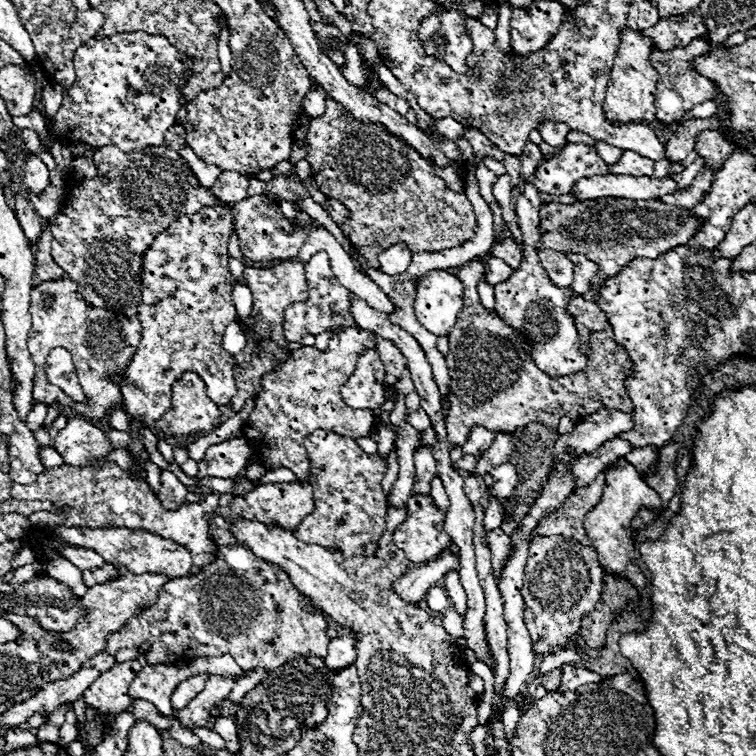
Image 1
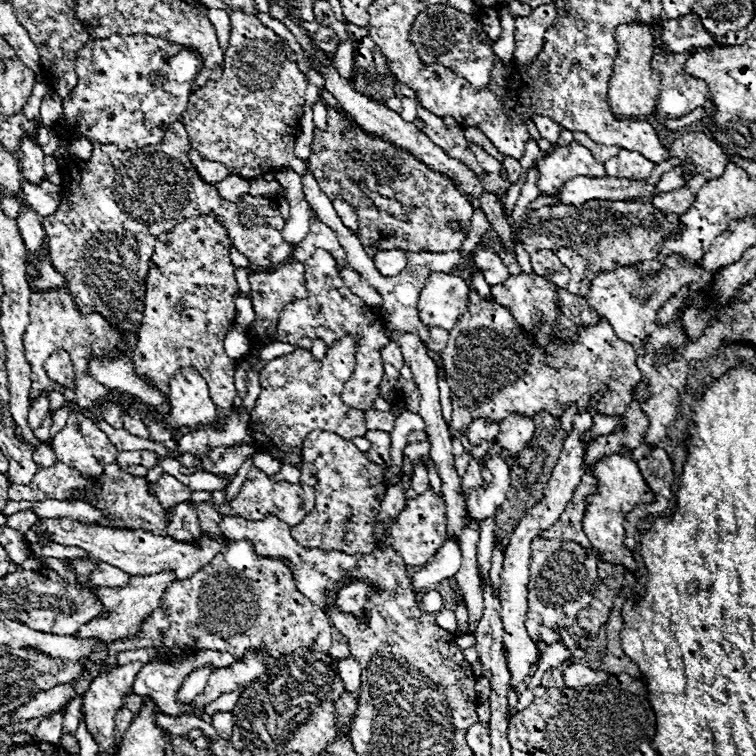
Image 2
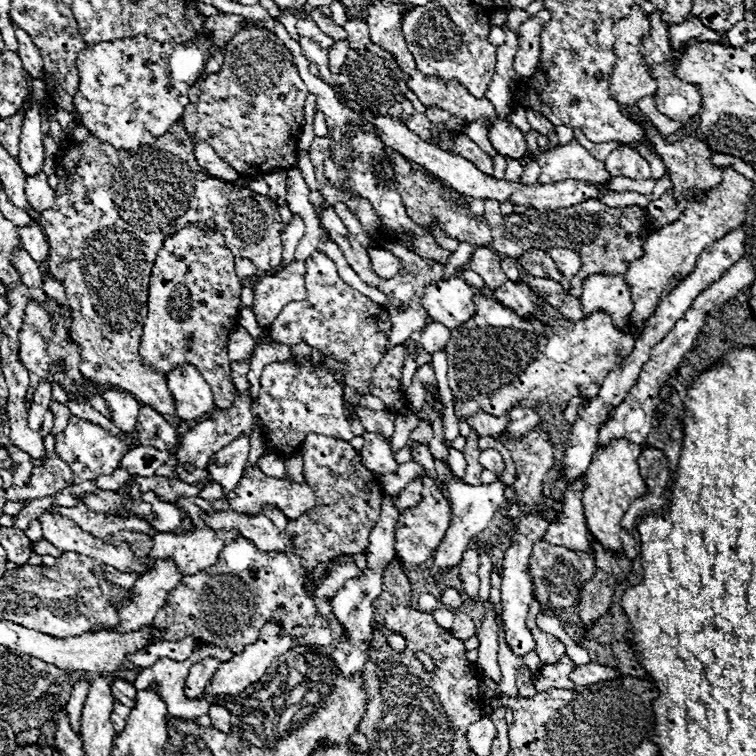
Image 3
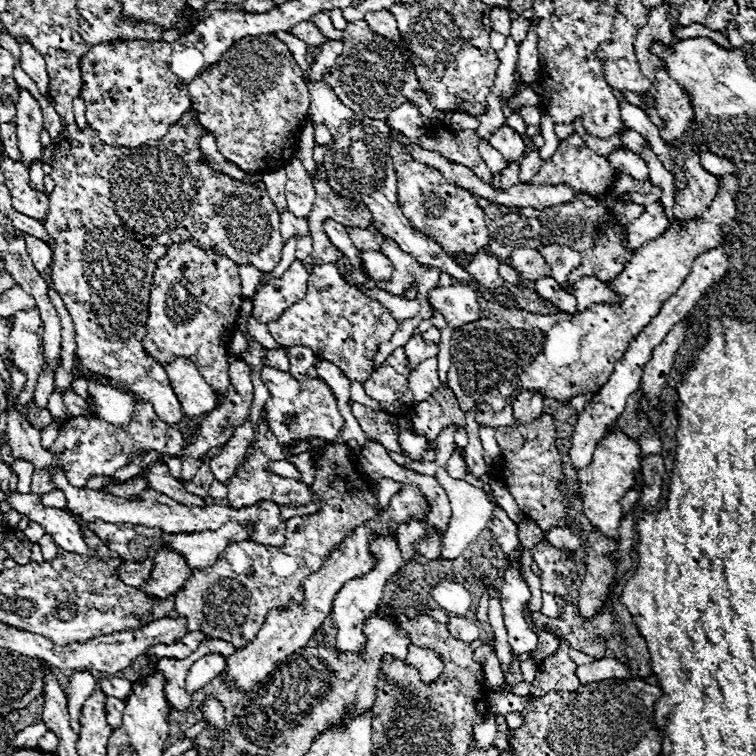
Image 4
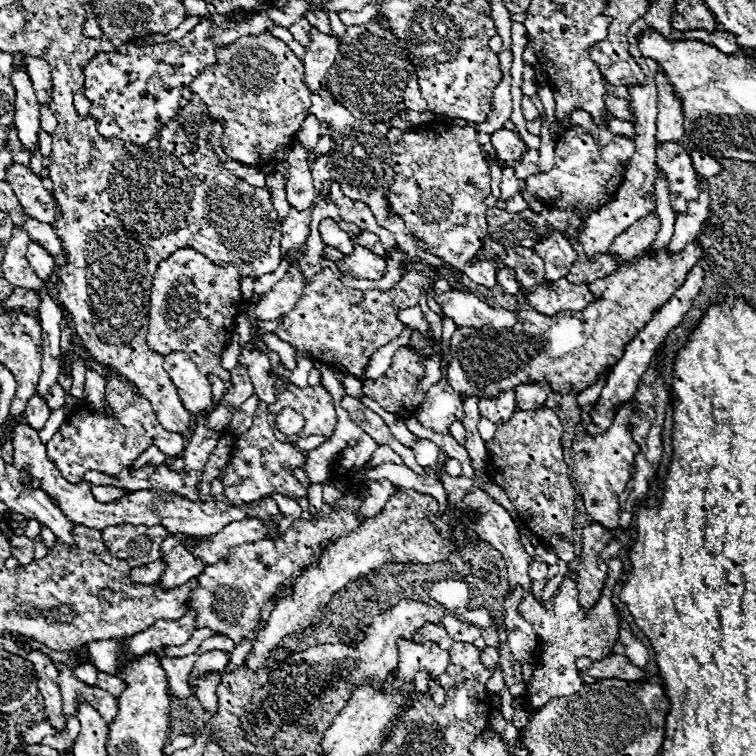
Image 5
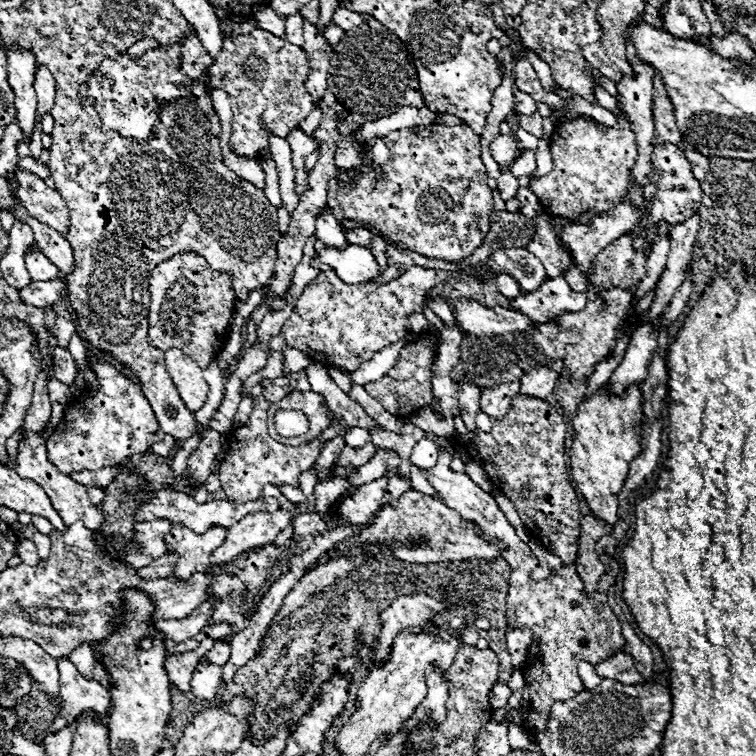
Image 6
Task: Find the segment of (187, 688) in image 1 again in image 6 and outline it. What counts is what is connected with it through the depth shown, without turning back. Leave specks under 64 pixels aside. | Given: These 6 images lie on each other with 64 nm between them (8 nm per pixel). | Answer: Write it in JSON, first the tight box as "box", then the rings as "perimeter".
{"box":[206,638,230,666],"perimeter":[[[220,638],[220,640],[216,640],[214,642],[214,648],[206,654],[206,658],[210,660],[210,662],[214,662],[214,664],[220,664],[220,666],[224,666],[226,662],[228,662],[228,656],[230,656],[230,642],[226,642],[224,638]]]}

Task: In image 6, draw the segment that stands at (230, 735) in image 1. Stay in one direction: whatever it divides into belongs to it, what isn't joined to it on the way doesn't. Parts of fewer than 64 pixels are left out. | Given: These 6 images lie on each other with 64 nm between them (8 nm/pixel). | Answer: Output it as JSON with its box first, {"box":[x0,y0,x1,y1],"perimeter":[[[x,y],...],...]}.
{"box":[190,658,222,700],"perimeter":[[[202,658],[190,684],[192,684],[192,694],[196,694],[202,700],[214,700],[222,684],[222,666],[216,666],[210,660]]]}

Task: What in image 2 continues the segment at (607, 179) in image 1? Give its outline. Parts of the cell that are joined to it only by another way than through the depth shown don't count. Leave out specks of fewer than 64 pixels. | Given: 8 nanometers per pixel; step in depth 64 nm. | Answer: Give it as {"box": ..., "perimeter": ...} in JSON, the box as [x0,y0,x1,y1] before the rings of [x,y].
{"box":[554,178,656,204],"perimeter":[[[576,178],[568,180],[554,196],[558,204],[584,204],[588,200],[626,200],[640,198],[654,192],[656,186],[646,184],[644,180],[626,180],[626,178]]]}

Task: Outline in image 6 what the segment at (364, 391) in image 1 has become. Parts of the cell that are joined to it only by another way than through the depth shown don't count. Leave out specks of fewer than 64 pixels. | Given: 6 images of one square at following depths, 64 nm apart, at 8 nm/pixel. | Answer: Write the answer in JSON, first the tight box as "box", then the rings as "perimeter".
{"box":[282,266,448,372],"perimeter":[[[412,266],[412,268],[408,268],[404,274],[400,274],[398,278],[394,278],[392,282],[388,282],[388,284],[372,284],[372,282],[360,282],[360,284],[354,284],[354,286],[348,286],[348,284],[344,284],[332,270],[328,270],[328,272],[322,272],[322,274],[318,274],[306,288],[304,288],[304,292],[302,292],[302,296],[298,298],[298,306],[294,308],[294,312],[292,312],[292,316],[284,322],[284,326],[282,326],[282,332],[284,332],[284,336],[286,336],[286,342],[288,342],[288,346],[290,348],[296,348],[296,350],[300,350],[300,352],[304,352],[310,360],[314,360],[314,362],[320,362],[322,366],[334,366],[334,368],[340,368],[340,370],[348,370],[348,372],[352,372],[352,370],[356,370],[362,362],[368,362],[368,360],[372,360],[372,356],[380,350],[380,348],[386,348],[388,344],[394,344],[396,340],[402,340],[406,334],[410,334],[410,322],[408,322],[408,316],[410,314],[416,314],[416,312],[424,312],[424,294],[426,294],[426,290],[428,288],[432,288],[432,286],[438,286],[438,284],[444,284],[448,280],[448,272],[446,270],[432,270],[432,268],[420,268],[420,266]]]}

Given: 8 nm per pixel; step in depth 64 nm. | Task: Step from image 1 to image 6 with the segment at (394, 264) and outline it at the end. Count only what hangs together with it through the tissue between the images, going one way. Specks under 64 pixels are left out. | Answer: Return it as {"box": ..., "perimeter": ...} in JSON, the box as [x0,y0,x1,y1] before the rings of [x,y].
{"box":[318,244,380,284],"perimeter":[[[348,244],[344,250],[324,246],[318,250],[318,260],[322,264],[328,264],[340,276],[340,280],[344,280],[344,284],[358,284],[380,276],[372,252],[358,244]]]}

